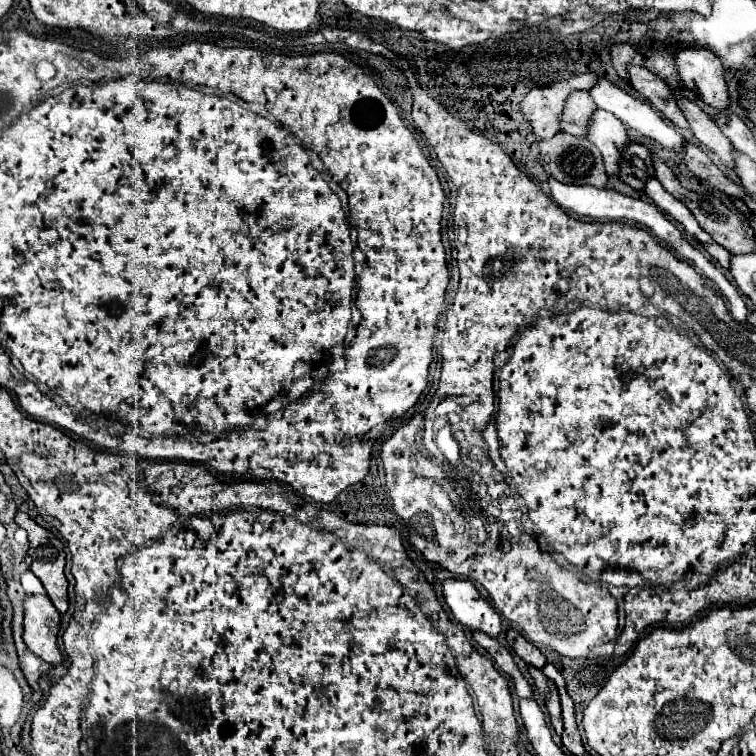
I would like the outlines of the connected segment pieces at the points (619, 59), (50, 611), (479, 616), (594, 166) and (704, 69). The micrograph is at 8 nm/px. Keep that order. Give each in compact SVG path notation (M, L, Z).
M616 44L616 46L610 50L610 58L612 58L612 64L614 64L614 68L616 68L618 76L626 80L626 78L628 78L626 66L628 66L628 64L638 62L640 54L638 54L638 52L636 52L636 48L634 48L634 46L630 46L630 44Z
M28 596L24 602L24 642L44 662L60 664L60 614L48 596Z
M446 580L444 582L444 598L454 618L470 628L488 634L490 638L498 638L500 634L500 616L496 610L480 596L476 586L468 580Z
M556 134L554 138L540 140L540 156L544 170L564 184L592 184L596 188L606 188L608 174L604 168L604 160L600 158L600 150L592 146L592 142L584 138L574 138L572 134Z
M680 50L676 56L676 66L684 86L696 92L704 104L724 112L730 104L722 62L710 50Z

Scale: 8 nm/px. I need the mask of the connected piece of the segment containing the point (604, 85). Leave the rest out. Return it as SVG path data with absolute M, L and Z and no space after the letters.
M600 78L598 84L590 90L590 94L592 94L592 98L594 98L594 102L596 102L598 108L612 112L612 114L618 116L628 128L632 128L632 130L636 130L636 132L640 132L640 134L644 134L644 136L648 136L648 138L652 138L652 140L656 140L658 144L662 144L662 146L666 146L666 148L672 148L672 150L676 150L676 152L684 152L684 146L686 146L684 136L680 136L678 130L676 130L670 122L666 122L648 102L630 96L628 92L620 90L620 88L614 86L612 82L608 82L606 78Z

